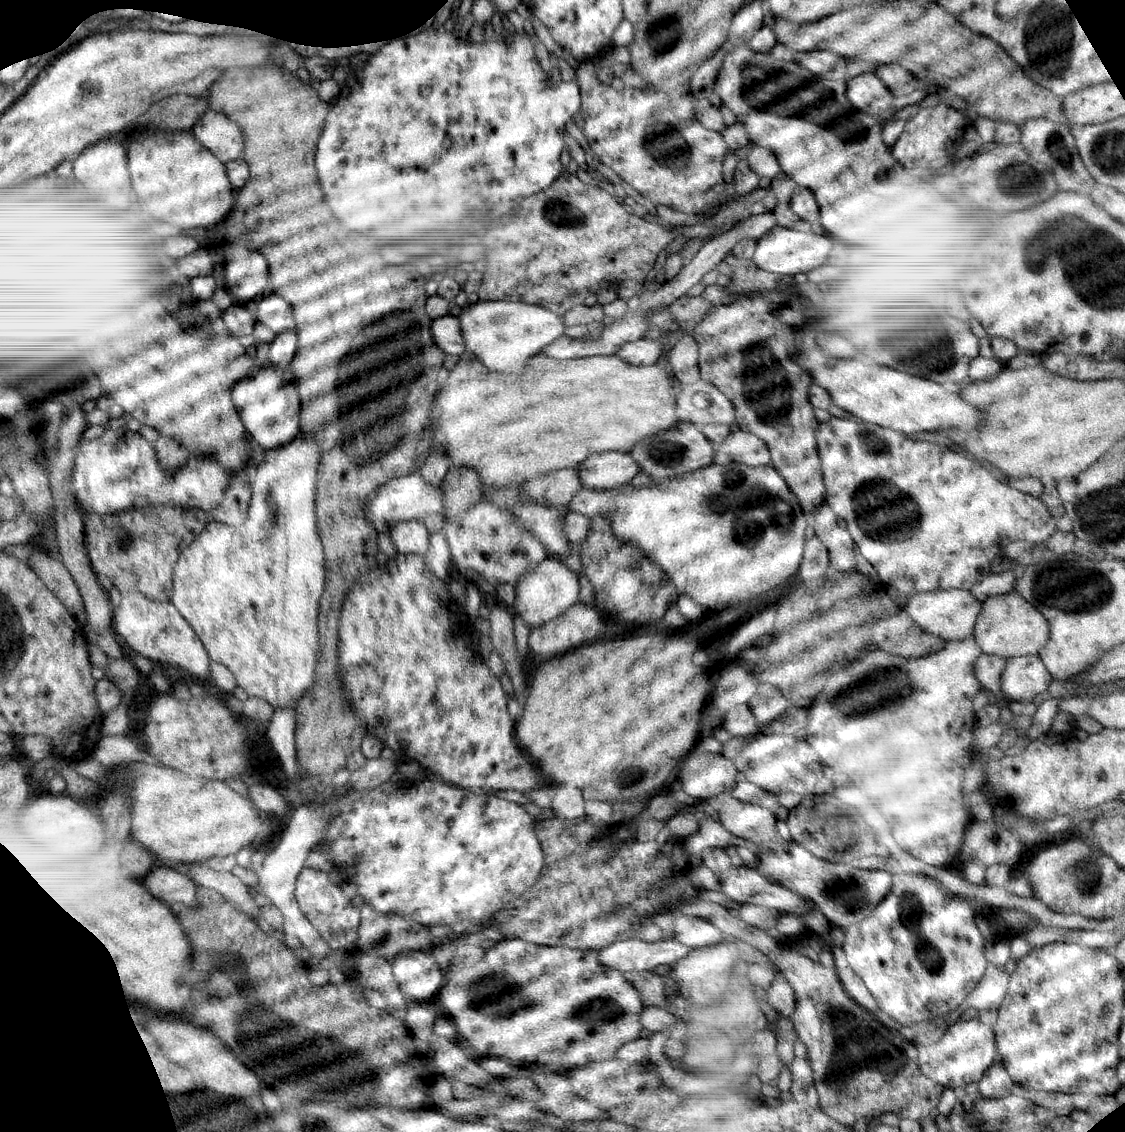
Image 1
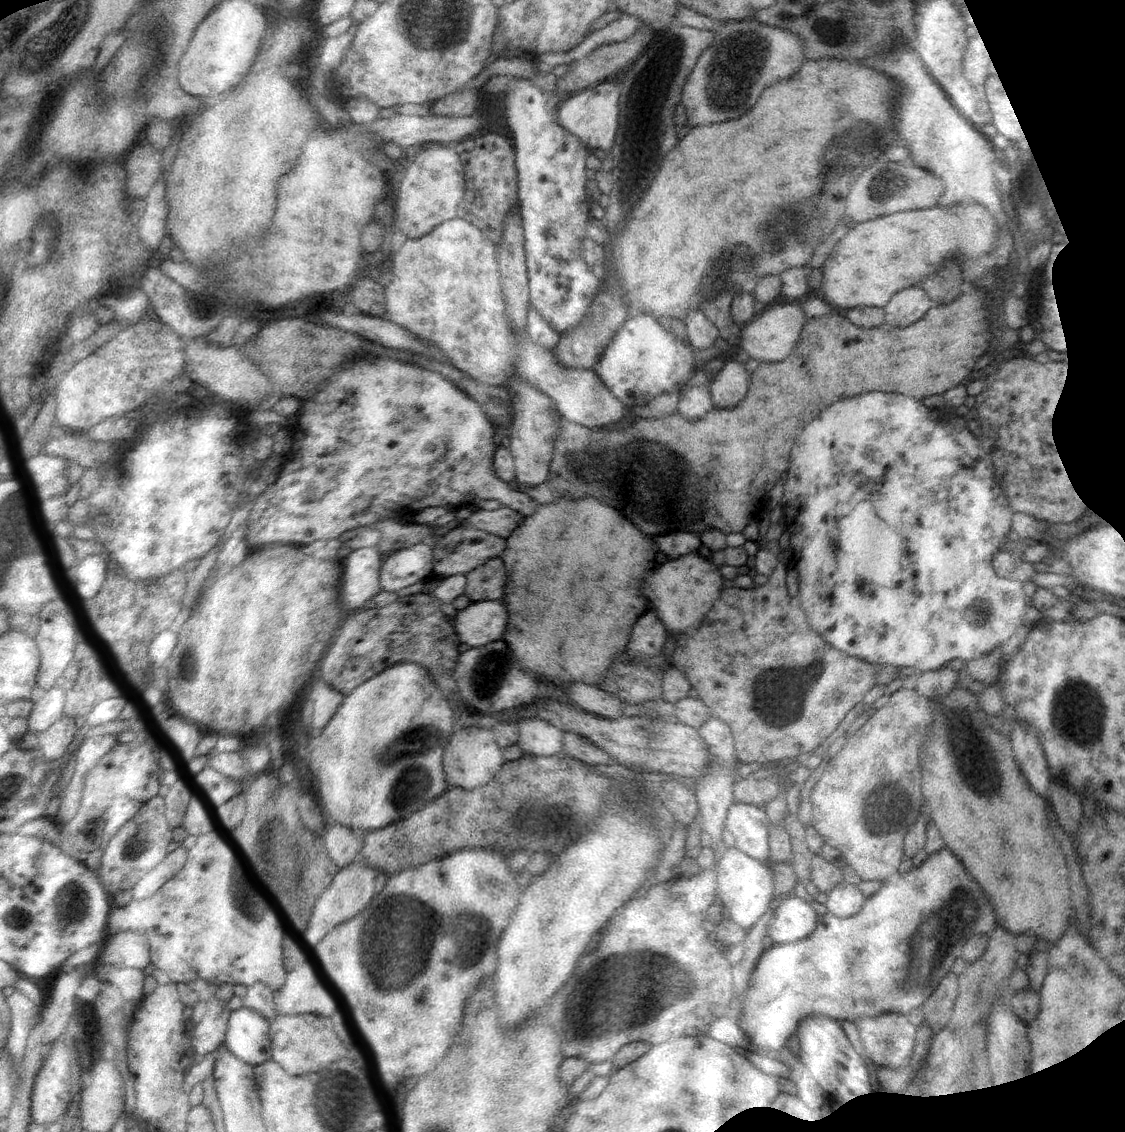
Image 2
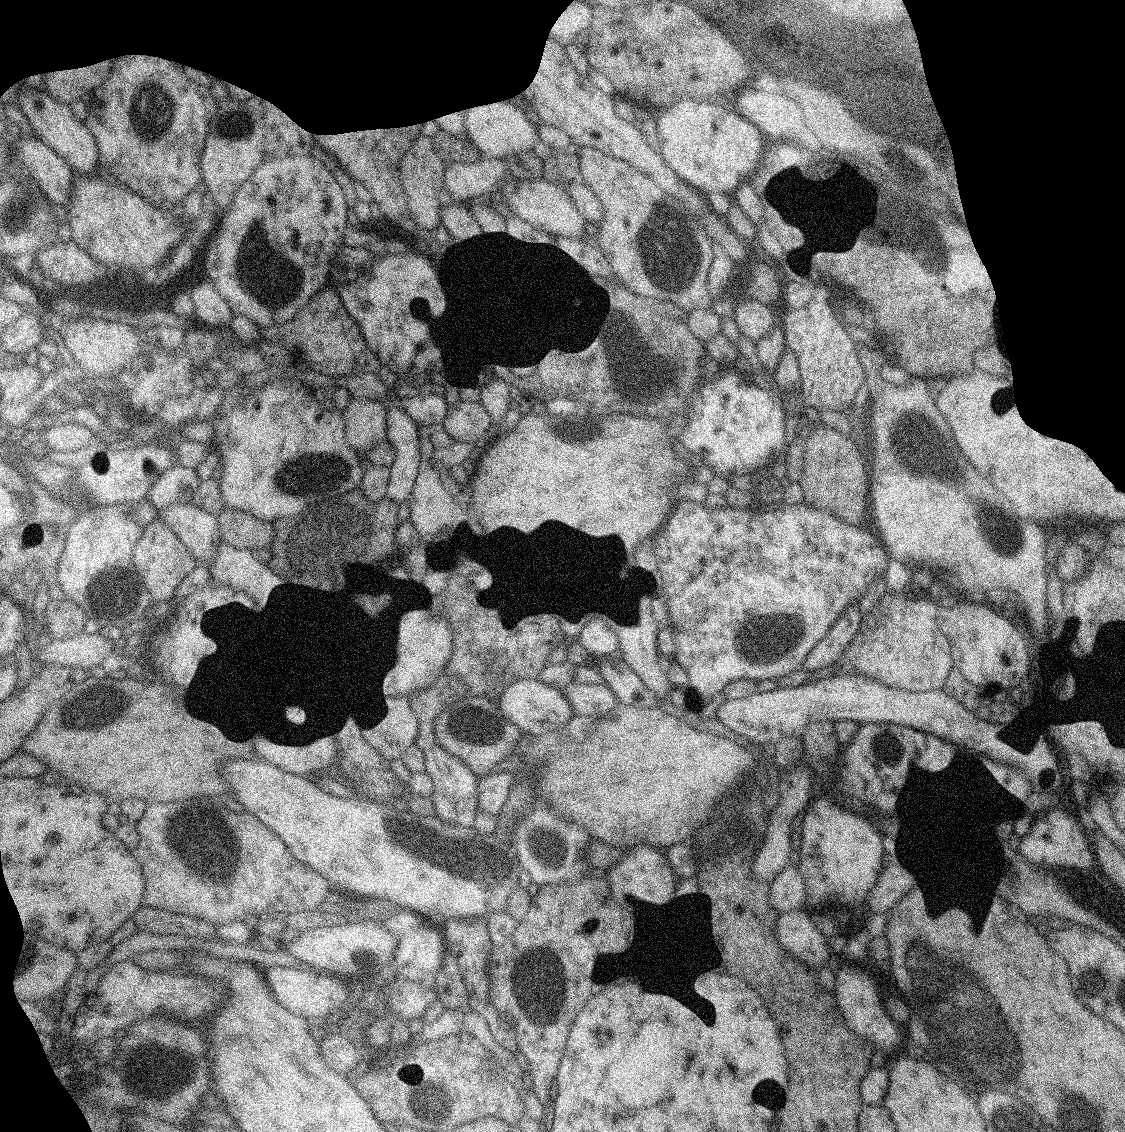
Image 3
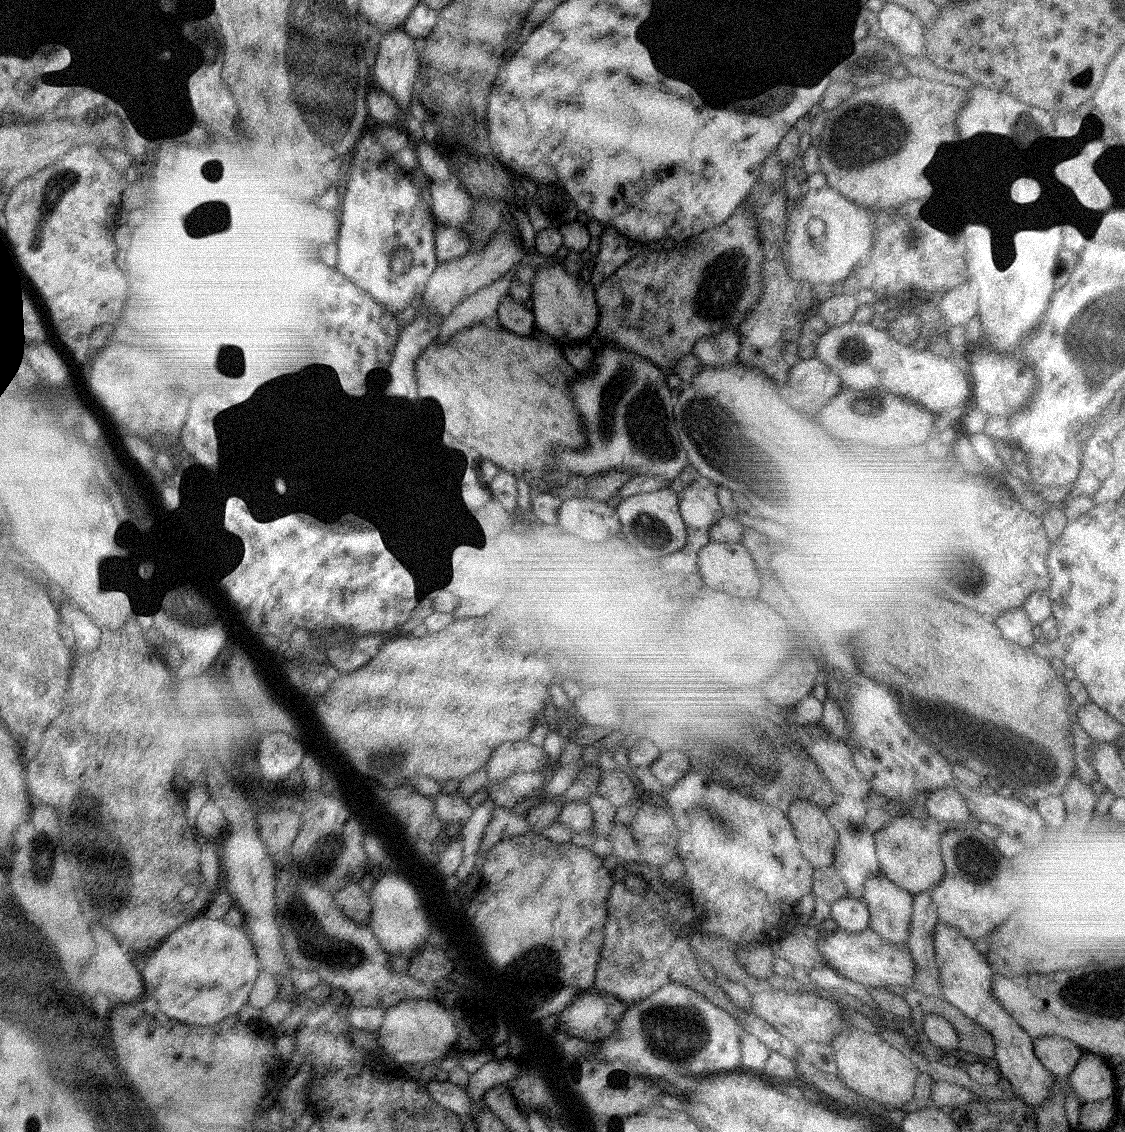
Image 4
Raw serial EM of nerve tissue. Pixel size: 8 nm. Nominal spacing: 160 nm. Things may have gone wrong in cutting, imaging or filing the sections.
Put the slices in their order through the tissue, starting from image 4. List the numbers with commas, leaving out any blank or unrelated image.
4, 3, 2, 1

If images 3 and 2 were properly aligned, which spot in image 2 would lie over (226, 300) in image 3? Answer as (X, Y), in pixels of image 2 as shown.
(88, 959)

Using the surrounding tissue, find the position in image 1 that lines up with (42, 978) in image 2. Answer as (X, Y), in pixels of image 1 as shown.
(1004, 920)

